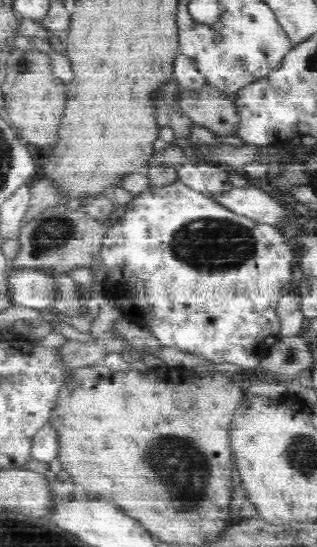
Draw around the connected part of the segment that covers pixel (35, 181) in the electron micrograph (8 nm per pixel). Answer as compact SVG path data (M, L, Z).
M34 177L30 181L30 193L30 203L25 209L26 213L19 221L20 229L28 225L30 221L34 221L42 211L46 211L46 209L60 203L60 197L56 195L56 189L52 187L50 181L46 181L43 177Z

